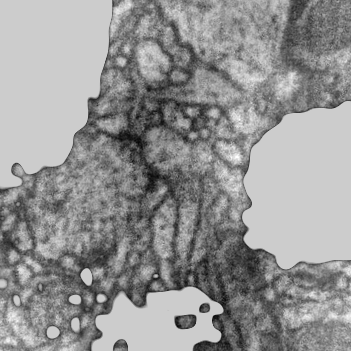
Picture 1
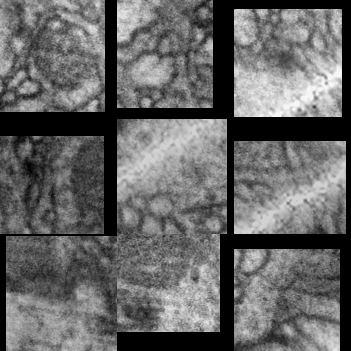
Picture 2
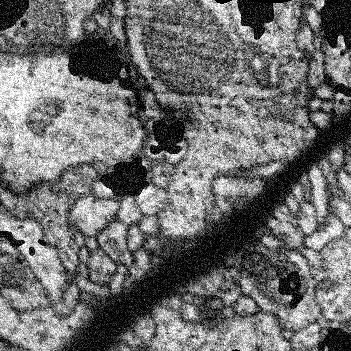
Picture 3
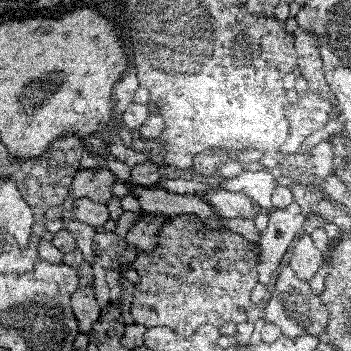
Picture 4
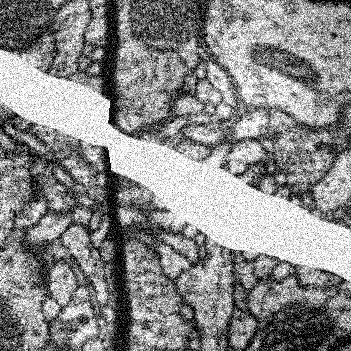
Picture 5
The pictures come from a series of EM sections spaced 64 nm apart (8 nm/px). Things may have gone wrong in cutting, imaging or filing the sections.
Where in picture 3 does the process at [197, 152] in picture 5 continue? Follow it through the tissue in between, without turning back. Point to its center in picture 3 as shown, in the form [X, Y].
[149, 199]

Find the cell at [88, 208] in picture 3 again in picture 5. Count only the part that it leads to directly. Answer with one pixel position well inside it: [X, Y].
[249, 153]

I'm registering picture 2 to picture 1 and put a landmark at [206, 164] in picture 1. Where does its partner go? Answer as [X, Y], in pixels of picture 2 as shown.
[263, 282]

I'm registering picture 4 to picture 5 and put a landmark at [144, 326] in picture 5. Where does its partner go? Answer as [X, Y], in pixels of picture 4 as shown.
[175, 304]

